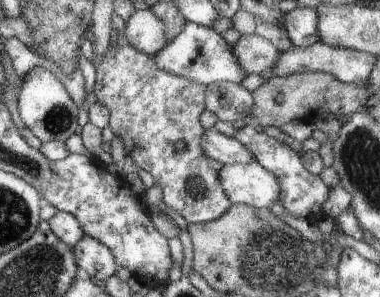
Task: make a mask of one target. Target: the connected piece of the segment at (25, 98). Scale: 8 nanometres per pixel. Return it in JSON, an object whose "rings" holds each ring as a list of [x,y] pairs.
{"rings":[[[35,66],[23,78],[23,84],[18,96],[18,114],[25,126],[28,127],[41,142],[60,140],[65,143],[78,128],[77,106],[64,84],[50,70]]]}

